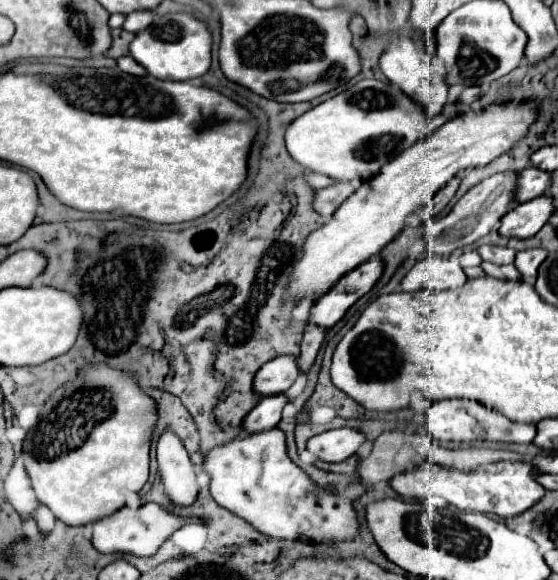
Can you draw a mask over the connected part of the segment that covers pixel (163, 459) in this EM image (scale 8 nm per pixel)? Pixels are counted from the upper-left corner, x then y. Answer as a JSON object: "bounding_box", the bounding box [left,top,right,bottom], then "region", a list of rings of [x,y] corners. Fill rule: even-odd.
{"bounding_box":[157,430,197,506],"region":[[[165,430],[157,442],[157,462],[165,494],[175,506],[191,506],[197,500],[197,474],[181,440]]]}

